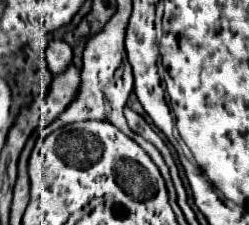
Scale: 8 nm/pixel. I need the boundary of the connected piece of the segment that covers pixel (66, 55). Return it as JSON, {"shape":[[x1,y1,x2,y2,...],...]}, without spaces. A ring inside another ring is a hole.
{"shape":[[49,41,45,55,53,75,61,75,73,63,73,49,65,41]]}

